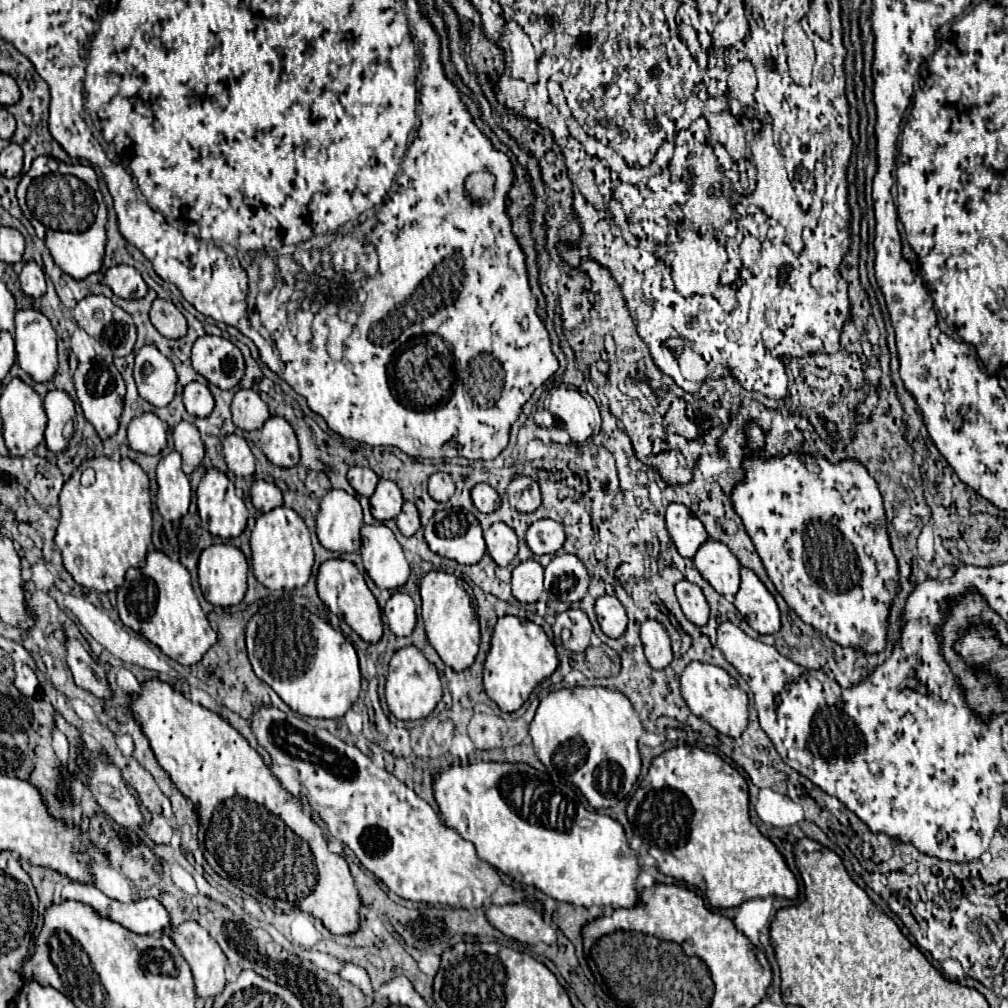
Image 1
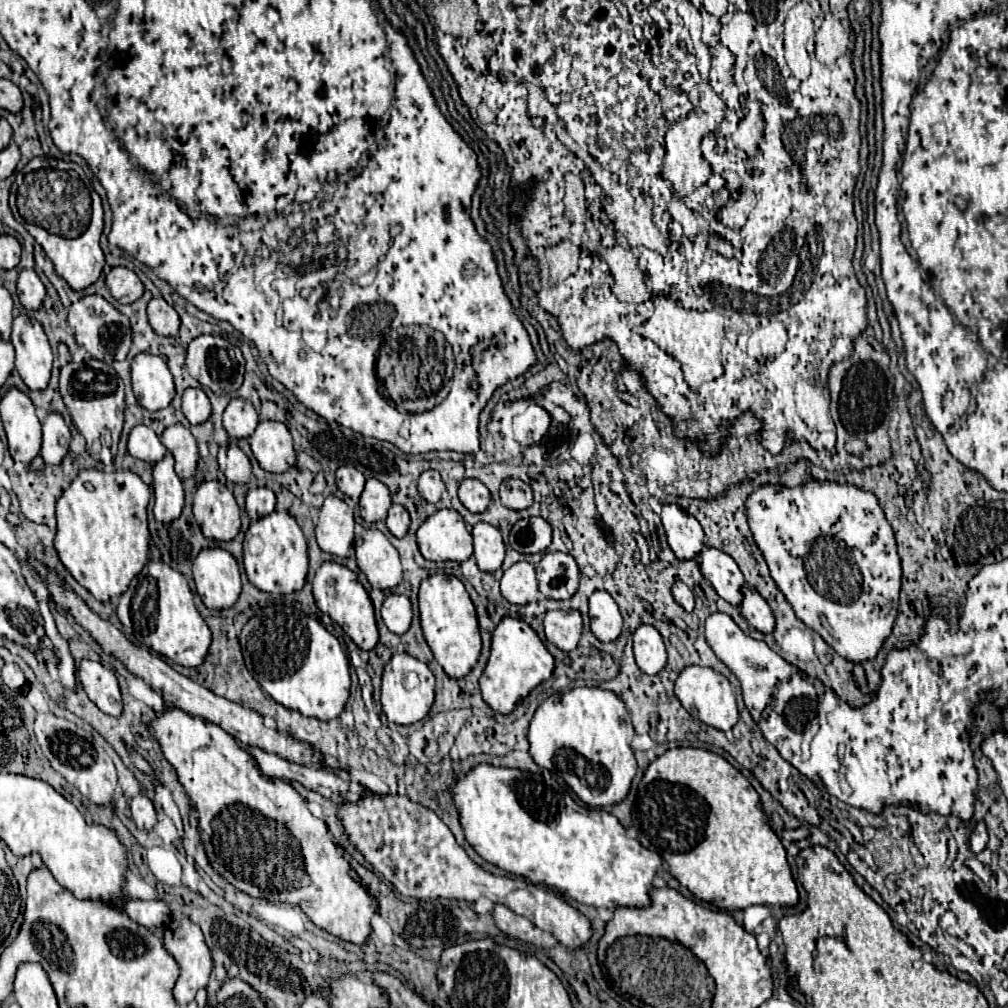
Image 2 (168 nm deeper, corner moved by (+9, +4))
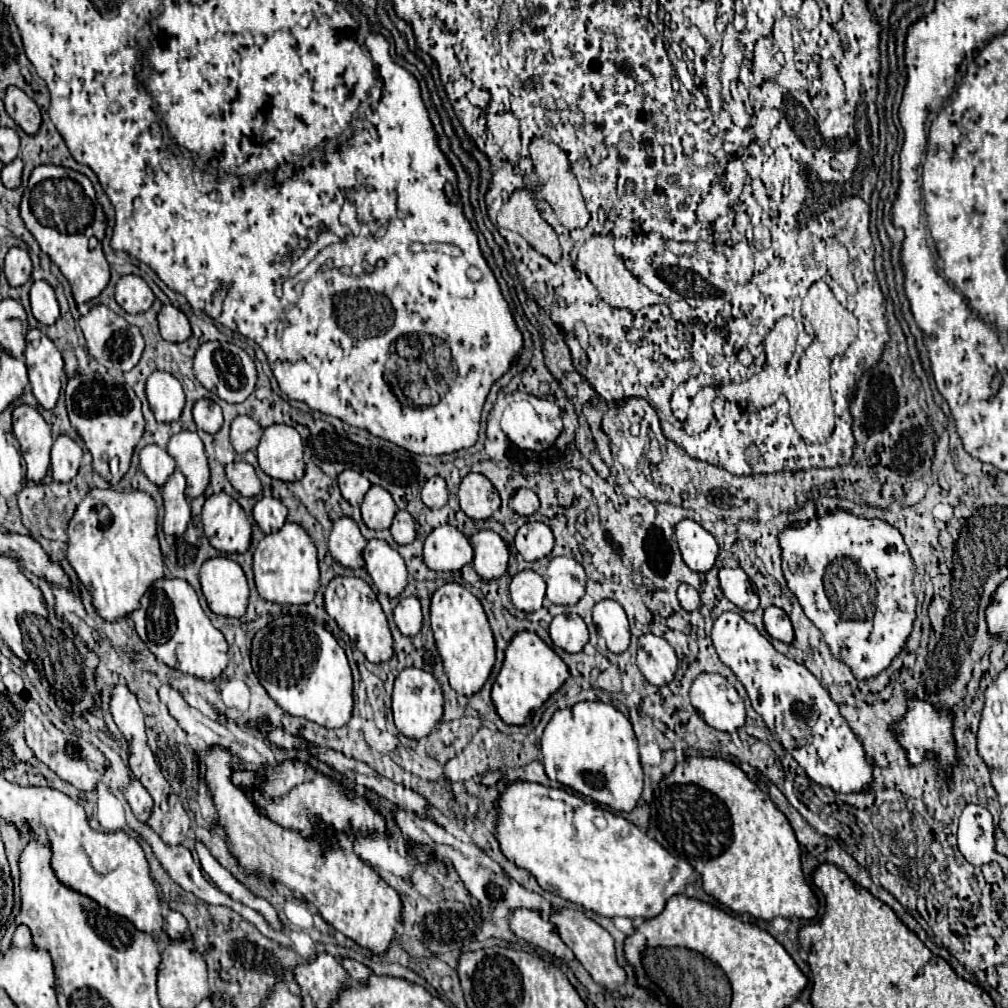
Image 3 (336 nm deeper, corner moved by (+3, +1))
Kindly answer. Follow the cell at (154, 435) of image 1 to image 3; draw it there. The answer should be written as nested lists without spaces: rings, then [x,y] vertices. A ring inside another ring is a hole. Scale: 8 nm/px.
[[[148,444],[140,450],[140,470],[156,486],[162,486],[166,478],[174,472],[174,468],[176,468],[176,460],[164,448],[156,444]]]

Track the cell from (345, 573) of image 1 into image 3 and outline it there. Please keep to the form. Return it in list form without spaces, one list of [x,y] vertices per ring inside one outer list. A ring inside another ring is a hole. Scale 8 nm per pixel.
[[[336,576],[334,580],[330,580],[326,594],[324,594],[324,608],[328,606],[328,614],[336,620],[336,624],[350,636],[350,640],[354,642],[354,646],[364,652],[364,656],[370,662],[386,662],[392,658],[392,634],[388,630],[388,622],[386,616],[380,608],[380,602],[374,594],[374,590],[356,576]],[[342,584],[346,588],[346,596],[338,598],[336,596],[336,586]]]

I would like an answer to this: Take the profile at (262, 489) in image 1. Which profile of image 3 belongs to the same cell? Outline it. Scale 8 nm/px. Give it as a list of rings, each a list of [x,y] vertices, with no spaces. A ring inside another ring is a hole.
[[[264,496],[254,506],[254,520],[264,534],[276,532],[286,522],[286,506],[272,496]]]

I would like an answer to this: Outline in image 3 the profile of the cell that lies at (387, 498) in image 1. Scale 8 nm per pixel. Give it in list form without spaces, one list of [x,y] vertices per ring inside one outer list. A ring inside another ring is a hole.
[[[372,486],[364,496],[364,502],[360,504],[360,508],[362,508],[364,524],[372,530],[390,528],[390,522],[398,510],[390,492],[384,490],[382,486]]]

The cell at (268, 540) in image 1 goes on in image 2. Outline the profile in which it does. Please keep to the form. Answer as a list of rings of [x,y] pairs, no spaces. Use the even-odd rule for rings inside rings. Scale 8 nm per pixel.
[[[274,511],[248,527],[244,537],[244,569],[248,581],[260,591],[288,595],[304,587],[308,573],[308,545],[292,515],[286,511]]]

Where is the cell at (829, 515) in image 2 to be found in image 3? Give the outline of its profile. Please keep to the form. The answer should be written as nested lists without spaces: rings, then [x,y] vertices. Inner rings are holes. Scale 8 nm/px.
[[[844,508],[808,520],[804,526],[790,524],[778,534],[782,548],[782,572],[788,588],[798,598],[804,614],[822,632],[832,654],[850,666],[858,680],[874,678],[904,648],[916,618],[916,596],[912,592],[912,558],[902,534],[880,518],[860,518]]]

